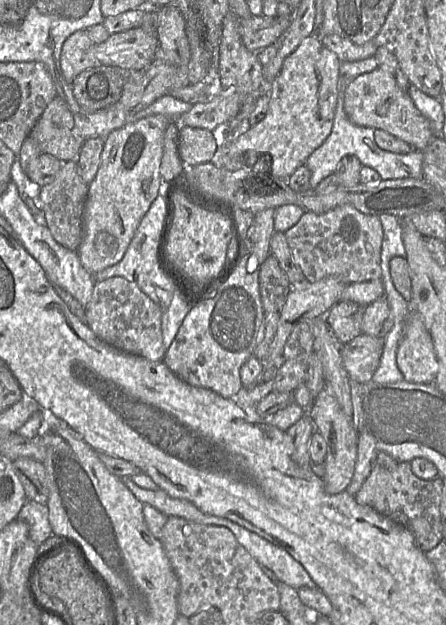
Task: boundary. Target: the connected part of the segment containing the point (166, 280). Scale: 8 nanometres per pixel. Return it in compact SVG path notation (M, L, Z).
M160 193L143 216L123 258L115 265L93 275L95 284L113 276L124 277L135 282L140 290L159 306L165 351L170 347L185 316L191 308L191 304L179 291L174 282L161 270L157 261L157 244L169 209L170 199L168 195Z

